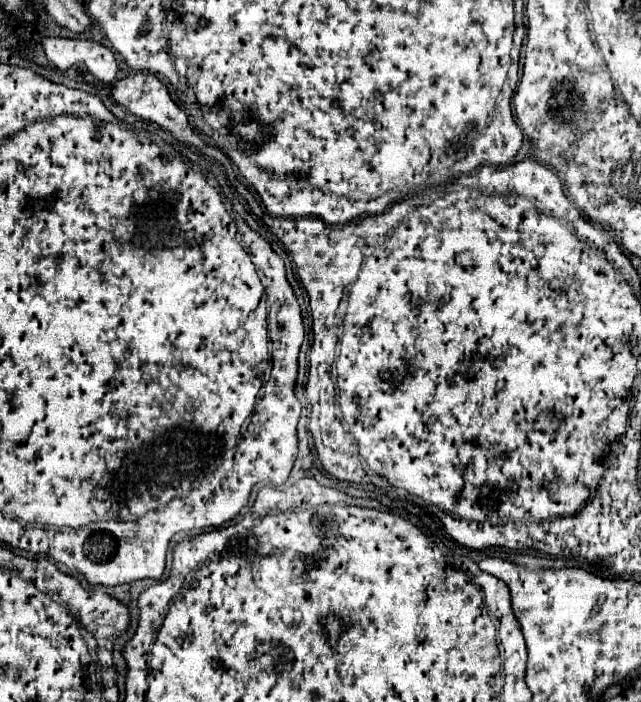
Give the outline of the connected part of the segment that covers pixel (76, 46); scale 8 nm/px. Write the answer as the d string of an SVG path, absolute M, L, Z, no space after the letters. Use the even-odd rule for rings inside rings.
M47 37L43 40L43 48L47 58L61 71L65 71L73 64L85 64L89 72L101 82L115 82L117 78L117 60L113 52L93 40L79 40L79 38Z

